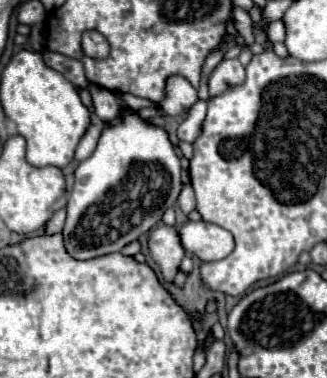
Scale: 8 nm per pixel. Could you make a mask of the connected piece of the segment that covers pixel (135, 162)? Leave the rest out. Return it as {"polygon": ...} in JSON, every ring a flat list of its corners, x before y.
{"polygon":[[124,111,122,117,124,117,122,125,108,125,104,129,96,151,88,159,84,159,74,173,76,183,68,197,62,237,66,243,68,255,78,261,116,253,124,245,136,241,142,233,150,231,162,219,162,213,176,203,176,197,182,189,180,159,168,139,168,133,162,127,144,123,132,111]]}

